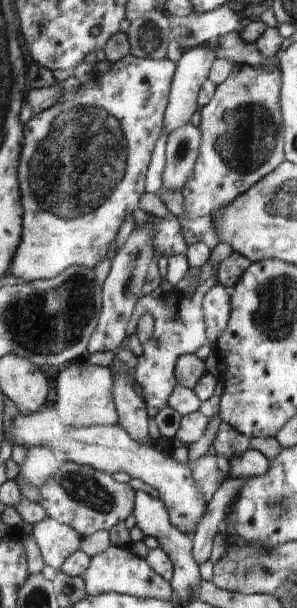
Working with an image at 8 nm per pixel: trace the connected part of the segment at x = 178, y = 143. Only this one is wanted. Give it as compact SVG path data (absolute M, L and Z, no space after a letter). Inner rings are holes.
M185 123L183 127L171 131L166 145L166 165L163 171L161 187L157 196L163 201L165 193L185 189L189 177L193 174L202 141L199 125Z

